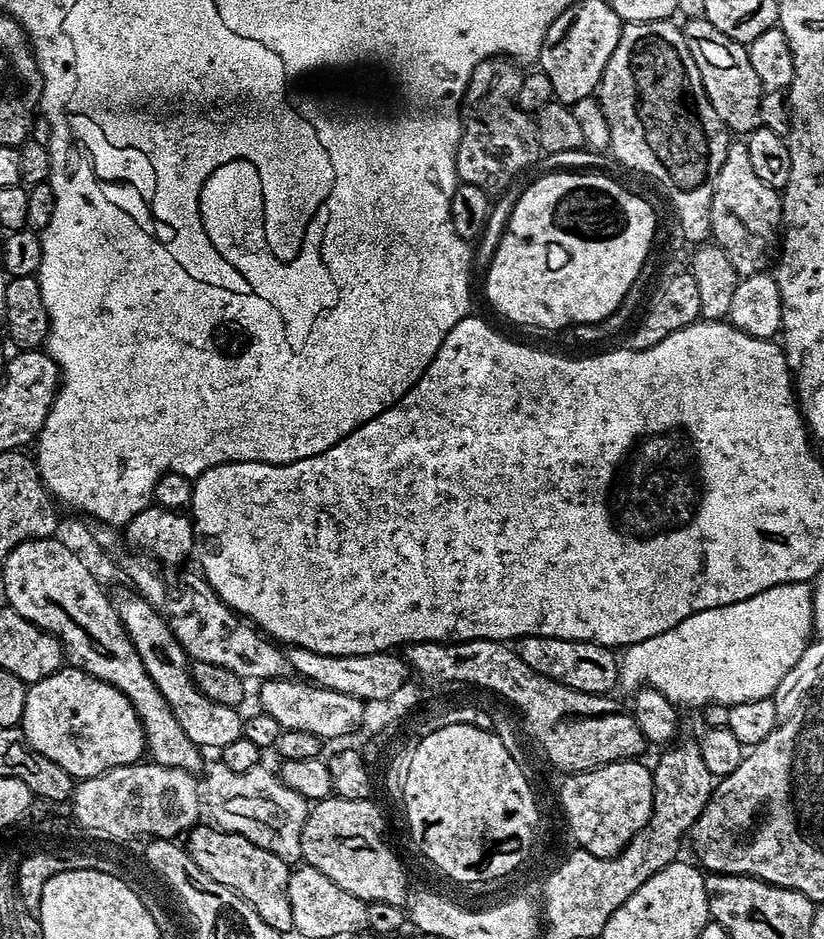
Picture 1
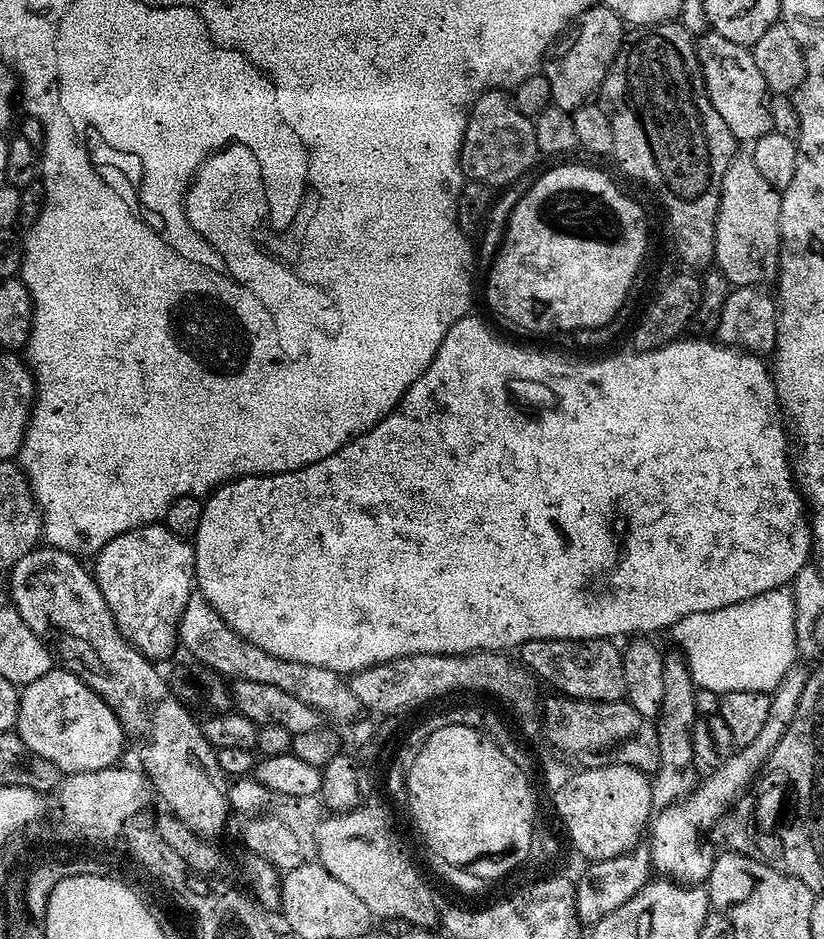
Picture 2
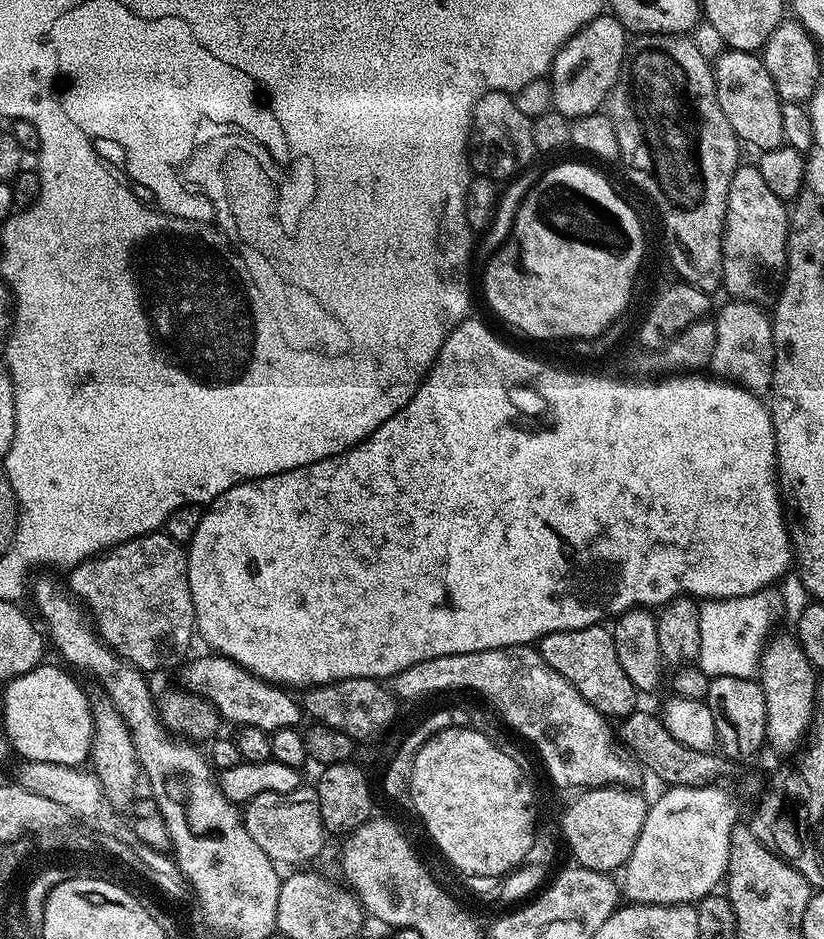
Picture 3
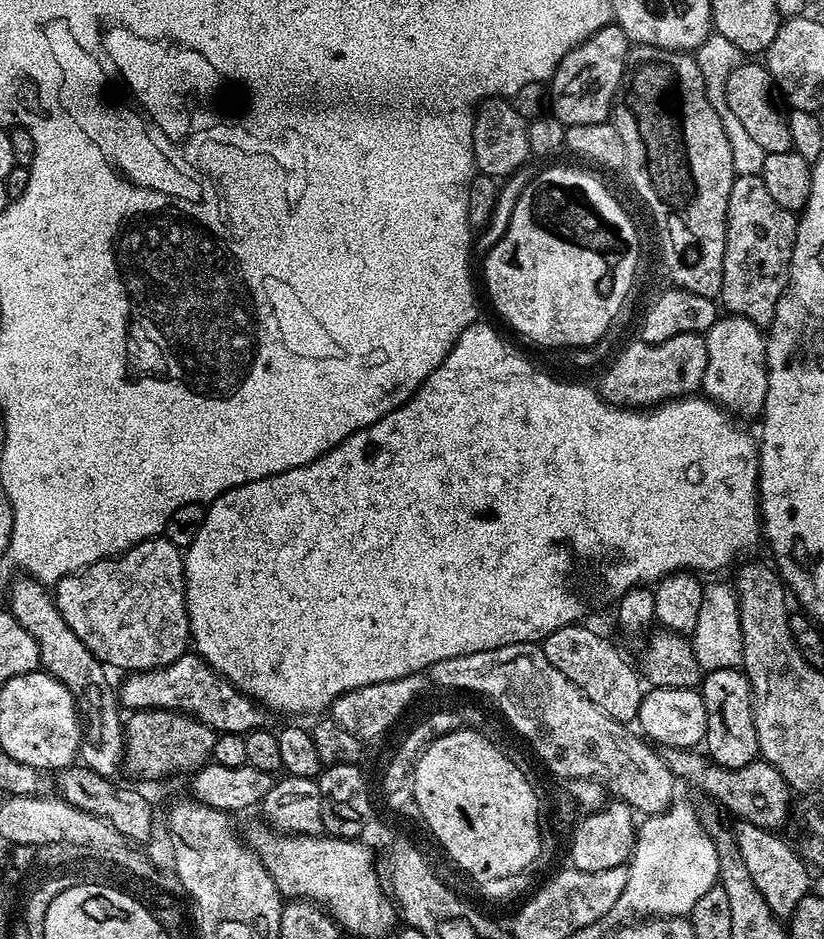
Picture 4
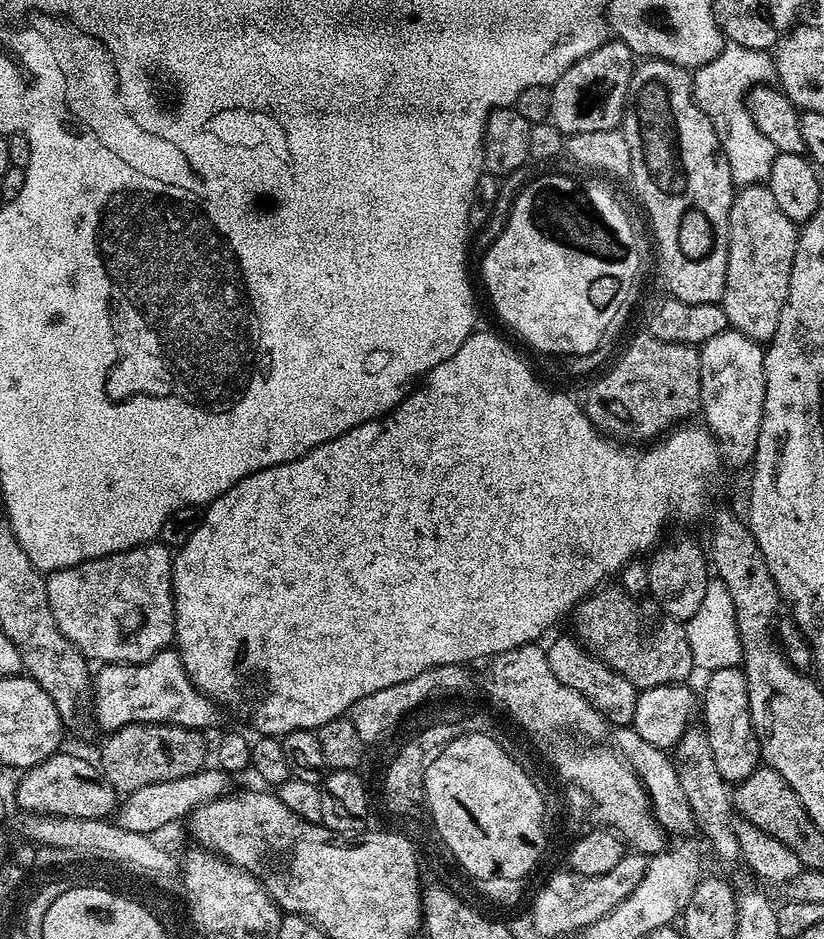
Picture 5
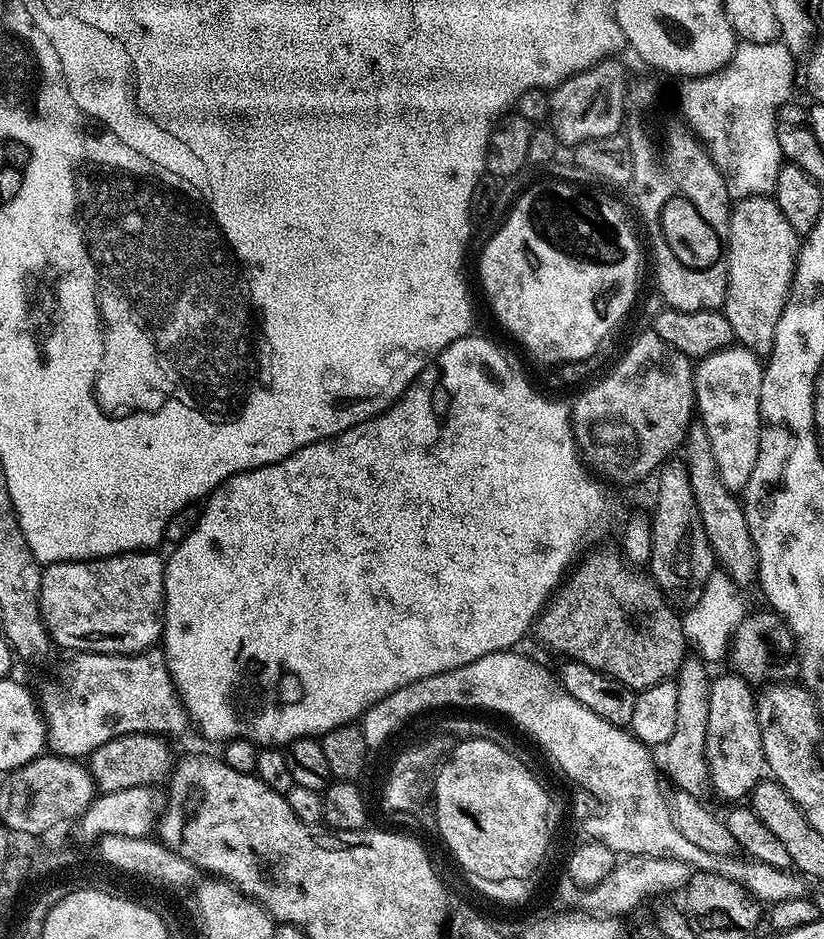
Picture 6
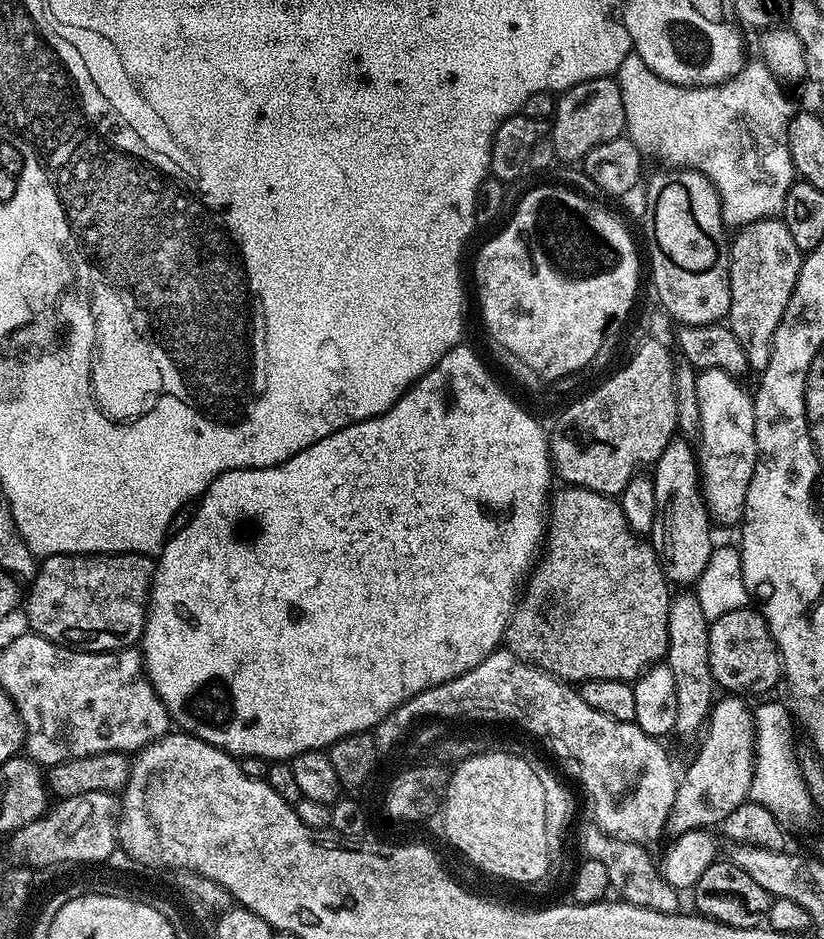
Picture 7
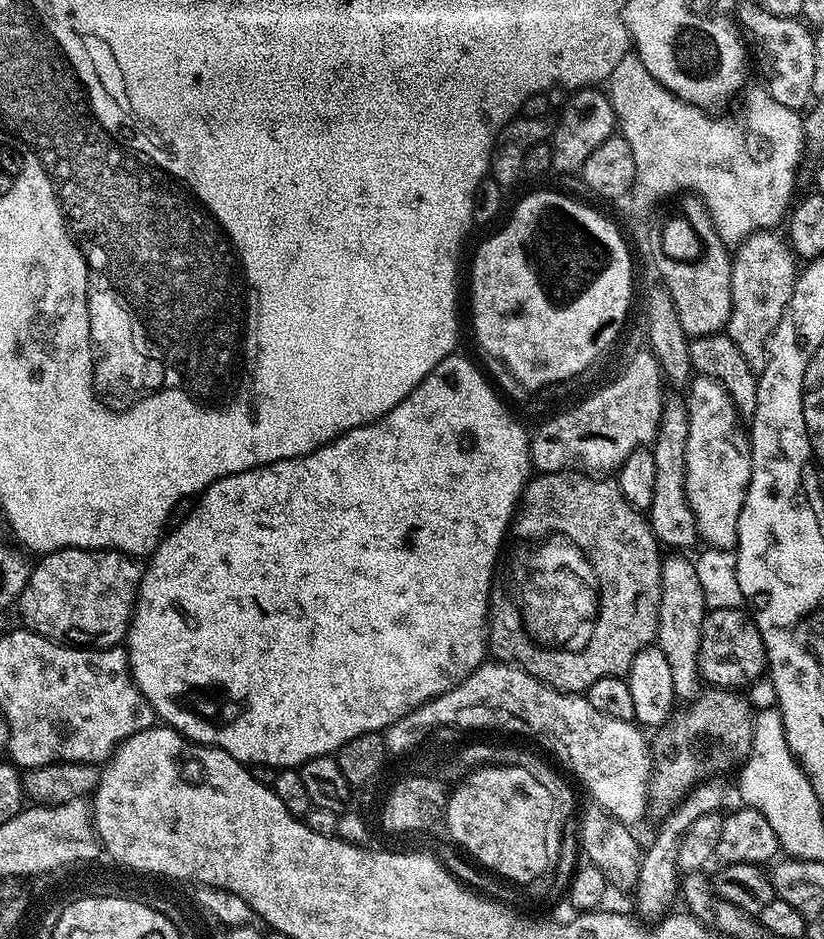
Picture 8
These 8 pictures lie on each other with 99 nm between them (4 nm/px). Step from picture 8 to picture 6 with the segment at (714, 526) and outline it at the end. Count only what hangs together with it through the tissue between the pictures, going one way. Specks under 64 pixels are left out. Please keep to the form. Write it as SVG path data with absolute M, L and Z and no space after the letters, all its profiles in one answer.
M733 346L718 354L710 354L699 361L694 368L694 390L696 391L696 412L699 423L706 426L706 434L710 434L710 447L714 450L714 462L718 462L718 475L722 478L726 490L740 494L750 482L750 474L754 474L754 462L758 462L760 449L760 395L762 394L762 378L764 370L761 361L750 350Z

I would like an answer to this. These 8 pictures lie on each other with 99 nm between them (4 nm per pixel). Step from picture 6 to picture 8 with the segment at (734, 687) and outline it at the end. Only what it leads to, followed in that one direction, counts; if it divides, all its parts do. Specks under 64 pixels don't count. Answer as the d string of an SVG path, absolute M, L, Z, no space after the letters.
M697 783L695 787L689 788L684 799L679 801L671 809L672 812L660 824L660 829L656 832L656 837L652 840L652 845L643 849L640 857L641 868L640 878L637 880L634 889L636 904L640 907L639 915L644 918L660 918L669 911L668 908L675 900L678 900L678 889L682 880L678 875L676 863L678 862L678 850L680 849L680 837L702 818L711 812L720 812L724 804L724 792L716 784Z

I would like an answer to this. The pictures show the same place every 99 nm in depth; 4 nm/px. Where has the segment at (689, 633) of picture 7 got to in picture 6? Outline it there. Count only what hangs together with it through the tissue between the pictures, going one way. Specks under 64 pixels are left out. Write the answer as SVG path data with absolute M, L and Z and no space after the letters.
M686 658L674 677L678 690L678 718L674 721L674 734L666 742L655 745L654 759L659 771L677 785L679 791L703 797L710 788L708 759L706 758L706 722L710 722L710 690L713 677L708 676L709 665L700 658Z

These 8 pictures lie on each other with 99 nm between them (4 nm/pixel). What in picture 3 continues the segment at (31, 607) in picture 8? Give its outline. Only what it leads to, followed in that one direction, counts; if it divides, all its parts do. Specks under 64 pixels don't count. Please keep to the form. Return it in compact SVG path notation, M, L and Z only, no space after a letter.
M163 531L135 536L125 544L117 544L99 556L83 560L71 569L69 576L72 577L66 580L67 587L71 595L90 613L101 640L141 672L153 674L159 668L172 668L189 655L188 647L192 644L192 636L194 640L196 627L196 607L190 594L188 558L185 549Z

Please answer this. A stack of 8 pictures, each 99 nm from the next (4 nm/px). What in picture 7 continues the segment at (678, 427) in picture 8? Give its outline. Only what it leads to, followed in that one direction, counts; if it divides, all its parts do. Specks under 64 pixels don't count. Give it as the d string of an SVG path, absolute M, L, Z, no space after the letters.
M673 438L666 450L662 450L662 454L656 459L650 477L657 503L657 514L650 535L652 549L660 559L664 577L668 581L673 585L695 585L702 570L706 570L706 562L710 562L710 554L714 547L714 524L704 501L697 451L689 441Z

